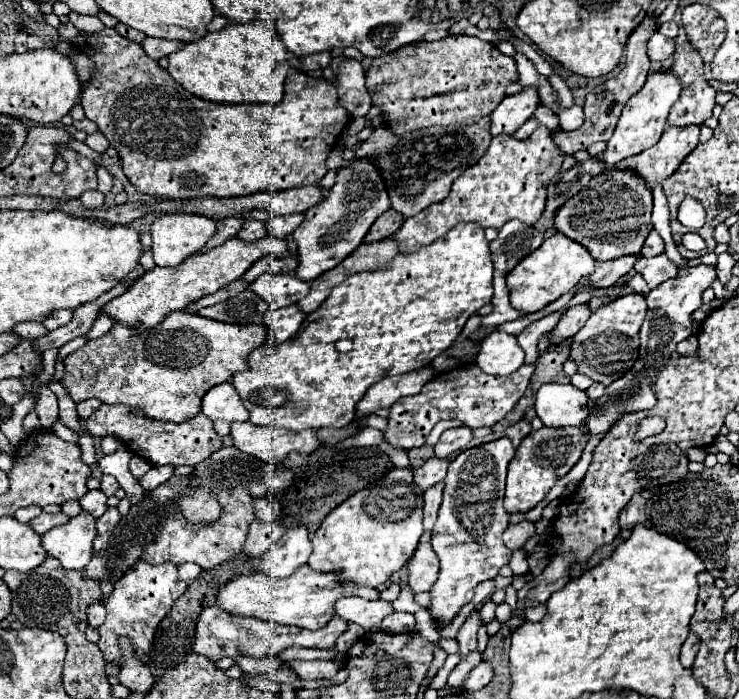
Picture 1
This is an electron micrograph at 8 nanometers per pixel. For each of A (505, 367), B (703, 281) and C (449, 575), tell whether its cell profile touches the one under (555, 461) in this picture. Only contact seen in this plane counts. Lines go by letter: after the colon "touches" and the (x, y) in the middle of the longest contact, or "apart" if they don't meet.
A: apart
B: touches (588, 429)
C: touches (504, 483)

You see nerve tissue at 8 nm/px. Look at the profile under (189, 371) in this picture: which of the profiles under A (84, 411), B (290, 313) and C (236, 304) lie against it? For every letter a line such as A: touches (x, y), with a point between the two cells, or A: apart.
A: touches (91, 398)
B: touches (269, 330)
C: touches (228, 322)

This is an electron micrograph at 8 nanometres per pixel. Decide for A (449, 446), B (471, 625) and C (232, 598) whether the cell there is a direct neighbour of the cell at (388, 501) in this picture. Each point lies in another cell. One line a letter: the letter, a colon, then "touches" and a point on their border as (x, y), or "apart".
A: apart
B: apart
C: touches (326, 571)

